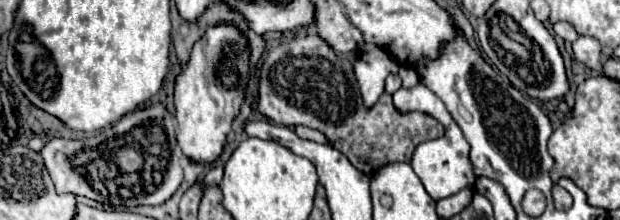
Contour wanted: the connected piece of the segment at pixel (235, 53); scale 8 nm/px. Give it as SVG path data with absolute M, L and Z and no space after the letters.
M215 26L193 48L185 70L175 84L175 114L177 114L177 144L183 154L197 164L213 164L225 144L233 118L239 114L247 86L249 50L237 28Z

